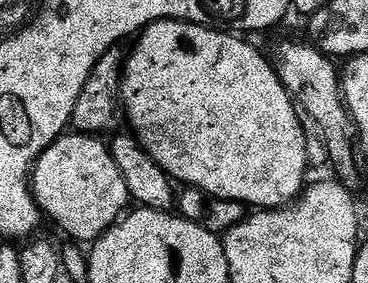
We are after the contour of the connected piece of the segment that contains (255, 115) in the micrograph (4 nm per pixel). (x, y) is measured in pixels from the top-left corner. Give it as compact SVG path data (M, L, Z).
M160 19L136 36L137 44L133 52L128 52L125 60L125 73L121 76L121 106L124 118L133 128L135 136L141 148L158 163L169 178L185 187L198 187L215 197L223 197L231 201L239 201L253 209L272 209L286 206L301 194L306 186L305 171L310 170L309 158L307 157L307 131L301 128L302 116L295 106L292 97L287 93L285 86L279 81L272 62L265 59L248 43L248 38L237 33L230 33L225 29L216 27L202 27L199 23L185 23L182 19Z

